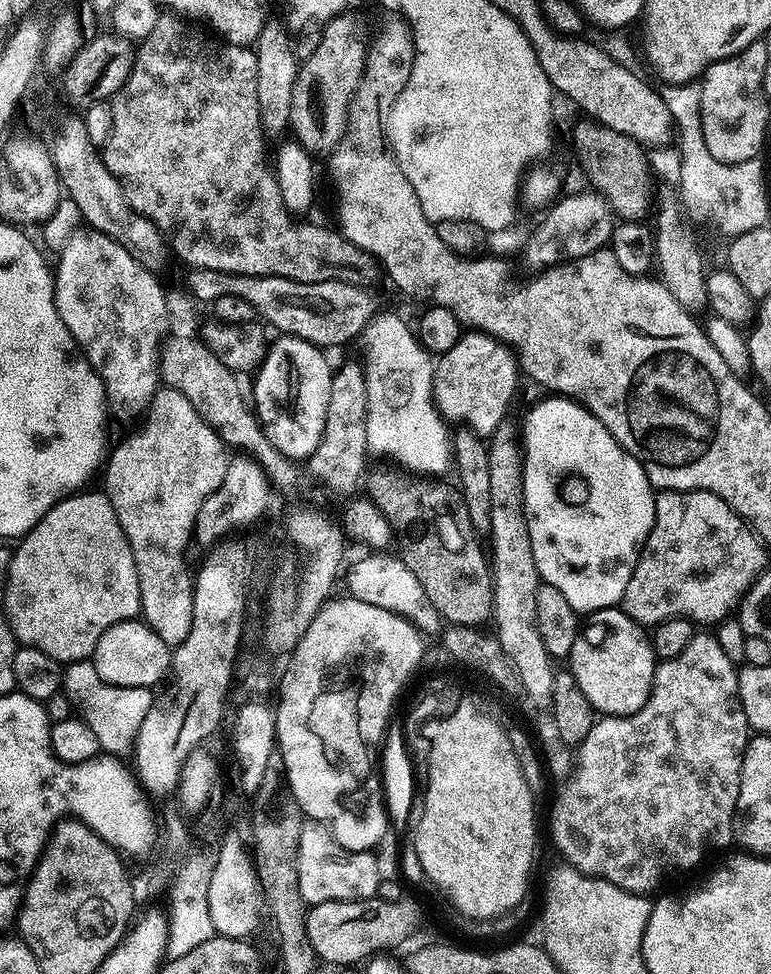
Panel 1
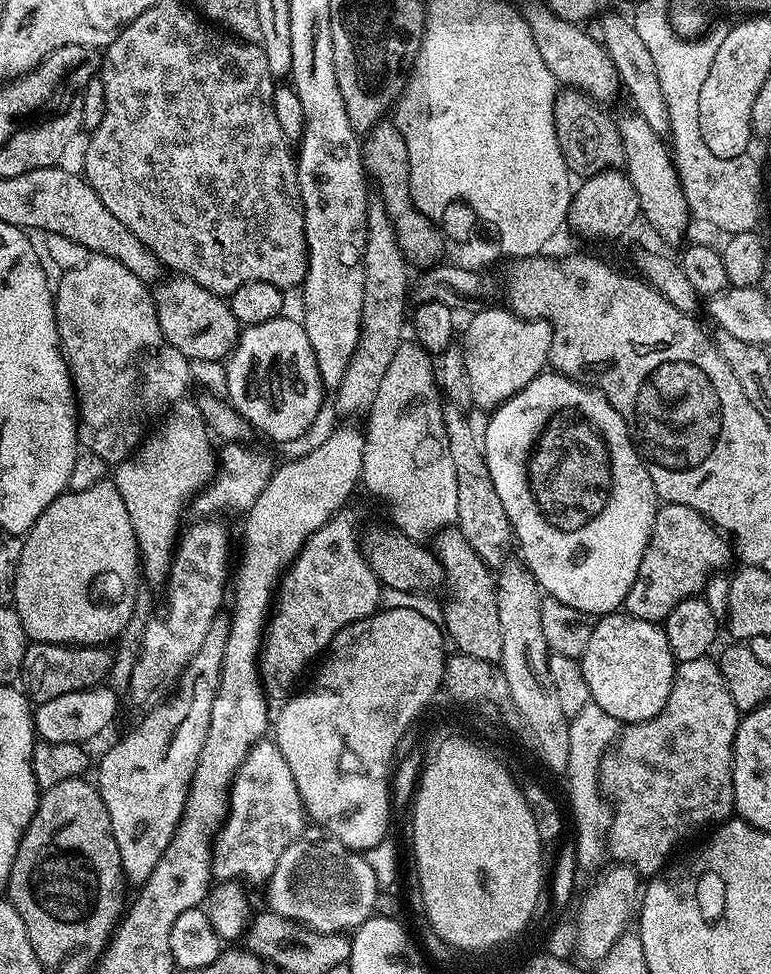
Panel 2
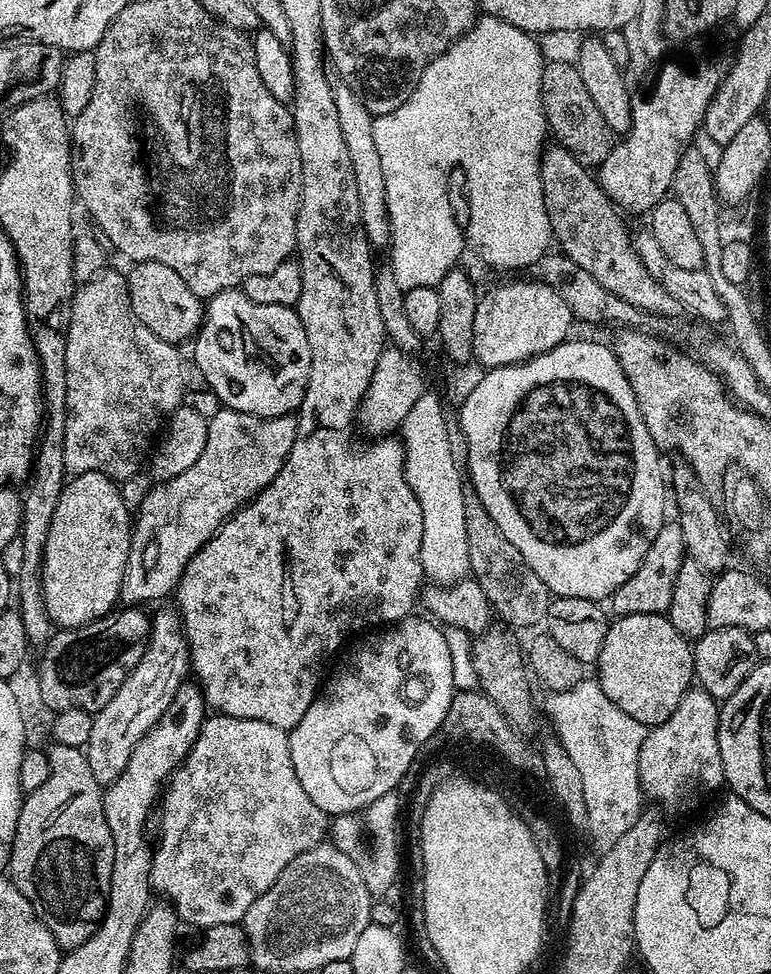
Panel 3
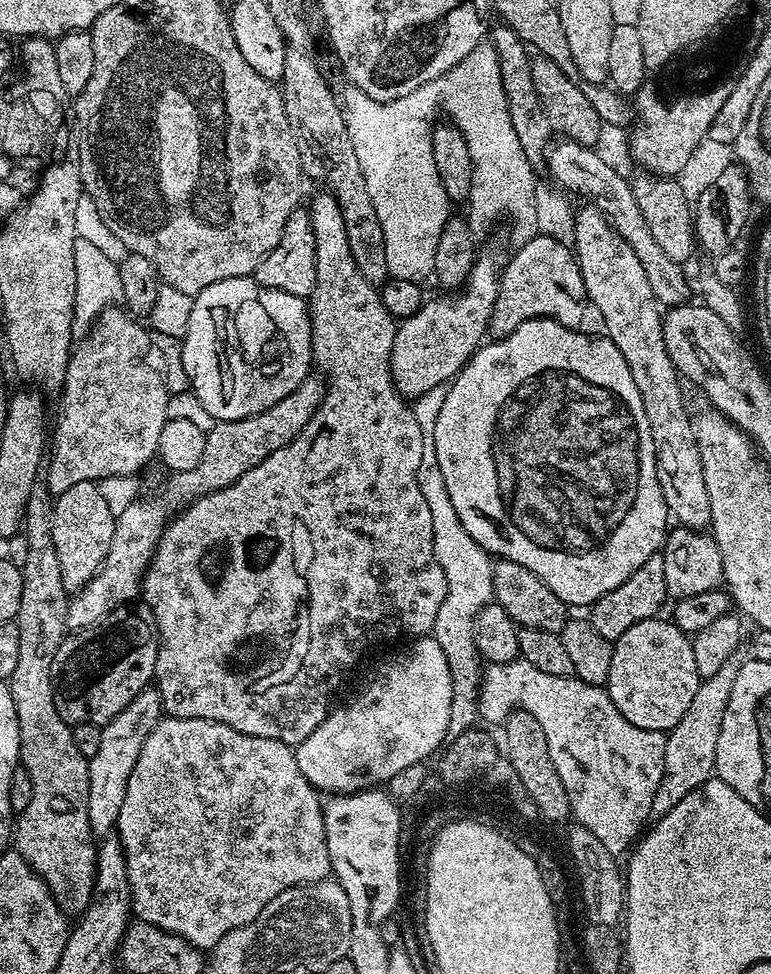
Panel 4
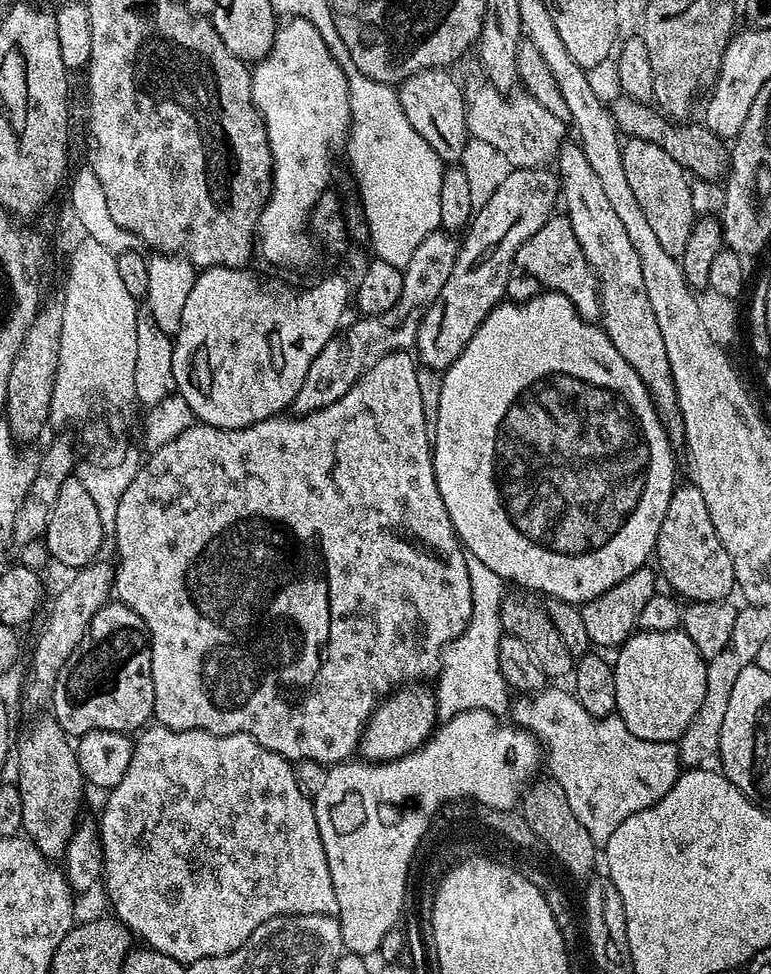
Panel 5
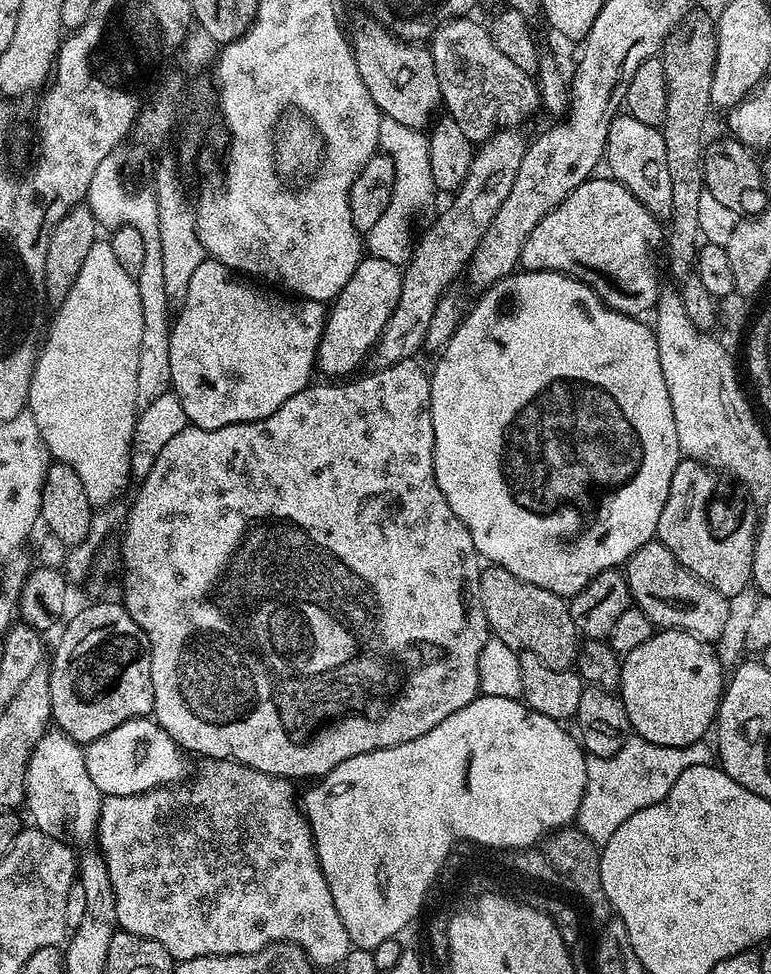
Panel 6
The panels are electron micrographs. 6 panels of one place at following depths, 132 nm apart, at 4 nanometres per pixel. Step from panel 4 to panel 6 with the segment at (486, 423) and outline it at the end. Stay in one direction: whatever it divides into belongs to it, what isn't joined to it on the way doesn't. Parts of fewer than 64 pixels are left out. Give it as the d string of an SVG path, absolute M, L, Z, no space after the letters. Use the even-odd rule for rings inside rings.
M517 270L512 275L496 280L494 283L483 289L476 300L476 305L471 305L470 311L456 327L456 333L450 338L450 342L439 353L440 361L436 369L431 369L430 379L432 389L430 390L430 406L432 407L432 421L434 422L434 474L446 502L450 502L450 510L458 514L458 518L470 530L470 538L474 538L474 546L477 552L485 561L493 565L510 570L518 578L530 582L534 586L542 586L542 590L550 590L554 594L571 598L578 595L581 590L589 584L598 574L610 572L627 565L628 559L642 546L646 546L653 540L658 526L658 518L662 518L662 506L666 506L666 494L670 494L670 478L674 478L674 470L680 465L682 453L678 442L678 430L674 430L674 410L670 406L670 394L666 386L666 378L662 378L662 362L658 358L658 346L656 345L656 334L651 327L643 323L643 319L631 314L623 316L612 308L607 308L600 301L601 293L583 280L567 275L562 272L526 272Z

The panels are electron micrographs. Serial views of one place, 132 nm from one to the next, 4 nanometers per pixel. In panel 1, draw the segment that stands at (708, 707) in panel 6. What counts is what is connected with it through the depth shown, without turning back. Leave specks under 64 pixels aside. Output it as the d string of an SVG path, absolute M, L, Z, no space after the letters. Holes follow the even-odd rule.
M619 607L591 613L566 660L572 663L569 664L570 671L597 713L604 716L633 716L642 710L642 706L646 706L652 693L658 657L652 648L649 633Z

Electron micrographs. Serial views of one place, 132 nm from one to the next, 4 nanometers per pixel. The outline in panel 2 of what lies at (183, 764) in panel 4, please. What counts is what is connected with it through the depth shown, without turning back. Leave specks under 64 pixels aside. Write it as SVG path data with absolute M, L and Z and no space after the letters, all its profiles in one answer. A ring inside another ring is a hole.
M261 738L256 746L249 750L246 758L232 779L232 789L228 792L228 817L220 825L216 839L212 845L212 875L217 881L237 881L245 885L263 885L272 877L274 866L278 866L278 858L282 858L282 850L305 835L306 813L304 803L298 794L298 782L294 782L294 773L290 770L286 758L282 758L282 750L275 739Z

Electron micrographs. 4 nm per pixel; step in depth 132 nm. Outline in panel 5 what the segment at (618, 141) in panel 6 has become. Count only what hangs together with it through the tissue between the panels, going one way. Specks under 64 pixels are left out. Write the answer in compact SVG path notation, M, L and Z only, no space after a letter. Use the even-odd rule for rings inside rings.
M632 138L623 145L623 150L622 167L626 169L630 191L634 198L638 198L638 206L642 206L642 214L646 214L666 254L679 258L682 250L686 250L686 242L698 219L692 201L689 173L678 162L674 162L674 158L670 158L662 146L654 146L654 142Z

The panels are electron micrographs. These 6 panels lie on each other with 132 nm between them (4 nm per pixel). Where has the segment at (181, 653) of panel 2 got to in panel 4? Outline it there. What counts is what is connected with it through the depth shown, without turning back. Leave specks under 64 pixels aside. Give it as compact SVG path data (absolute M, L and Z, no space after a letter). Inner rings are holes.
M149 686L141 690L138 698L134 698L134 702L130 702L122 714L99 729L98 751L93 756L88 756L86 814L90 814L93 837L103 838L115 829L122 802L126 798L126 782L130 782L130 774L134 774L134 762L138 762L142 742L150 738L150 730L154 730L164 715L160 691L155 686Z

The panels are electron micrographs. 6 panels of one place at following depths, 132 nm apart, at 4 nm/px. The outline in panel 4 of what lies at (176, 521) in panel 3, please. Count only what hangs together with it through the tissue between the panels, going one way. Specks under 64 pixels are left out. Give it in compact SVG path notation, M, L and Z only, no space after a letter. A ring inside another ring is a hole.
M310 374L300 383L298 390L290 390L290 394L286 394L282 402L274 402L270 410L262 410L262 414L254 414L250 418L216 422L207 432L206 450L202 450L202 458L198 466L194 466L194 470L171 473L164 489L157 496L144 496L135 500L116 517L114 538L102 566L94 574L94 578L90 578L88 585L68 601L69 629L79 630L105 623L115 608L122 607L135 596L137 599L142 592L144 575L148 573L168 521L198 498L238 482L238 478L242 478L246 470L254 470L254 466L270 458L274 450L282 450L282 446L294 442L294 438L298 438L302 430L306 430L306 422L314 418L324 397L325 387L325 381L319 375Z

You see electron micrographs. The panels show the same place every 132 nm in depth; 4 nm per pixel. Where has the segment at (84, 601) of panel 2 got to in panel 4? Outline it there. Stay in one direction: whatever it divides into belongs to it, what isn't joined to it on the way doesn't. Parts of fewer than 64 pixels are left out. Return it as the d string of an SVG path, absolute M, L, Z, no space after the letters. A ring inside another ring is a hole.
M91 480L78 482L78 486L70 486L66 494L55 497L52 509L54 550L58 550L58 562L62 565L62 582L69 593L75 594L88 585L102 566L114 538L117 516L106 506L99 483Z

